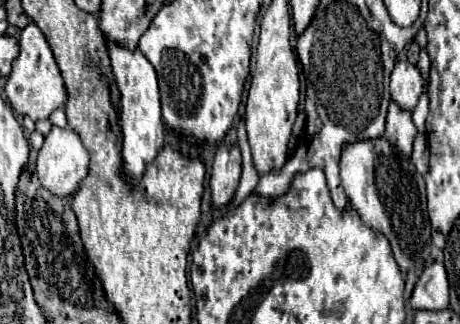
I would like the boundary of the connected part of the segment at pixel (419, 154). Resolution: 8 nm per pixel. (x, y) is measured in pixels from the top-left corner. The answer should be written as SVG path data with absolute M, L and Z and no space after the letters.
M418 133L414 139L414 147L412 147L412 163L416 165L416 169L426 175L428 171L428 143L426 143L426 135Z

